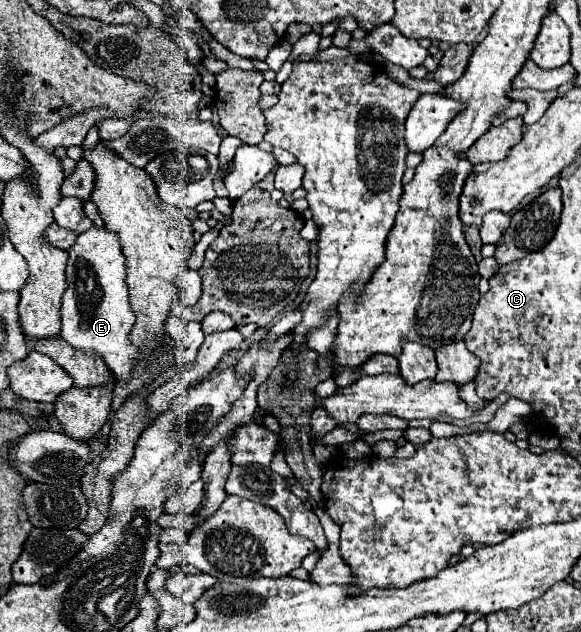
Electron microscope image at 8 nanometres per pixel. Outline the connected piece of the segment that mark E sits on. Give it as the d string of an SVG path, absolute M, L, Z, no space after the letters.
M90 227L82 235L78 235L76 243L68 249L68 265L66 265L66 277L68 277L68 289L62 297L62 339L68 341L74 349L92 351L96 357L100 357L106 367L112 371L112 375L118 381L126 381L134 373L138 349L134 349L130 341L130 329L134 327L134 311L128 303L128 285L126 285L126 263L122 255L120 241L116 233L110 233L106 227Z

